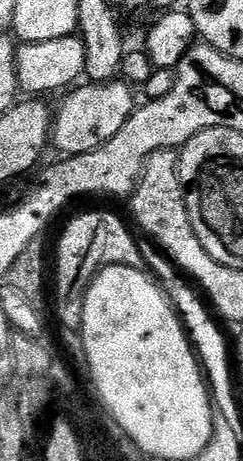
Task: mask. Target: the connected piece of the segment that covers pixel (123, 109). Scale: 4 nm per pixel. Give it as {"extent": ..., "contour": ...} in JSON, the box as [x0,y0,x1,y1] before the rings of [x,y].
{"extent":[51,78,139,158],"contour":[[[121,78],[111,80],[108,84],[85,82],[74,87],[68,93],[70,96],[62,102],[61,109],[56,109],[51,133],[52,147],[57,147],[62,152],[60,155],[68,158],[94,152],[99,150],[99,146],[111,142],[111,138],[115,138],[115,134],[127,126],[138,107],[139,100],[133,97],[132,91],[134,89]]]}

